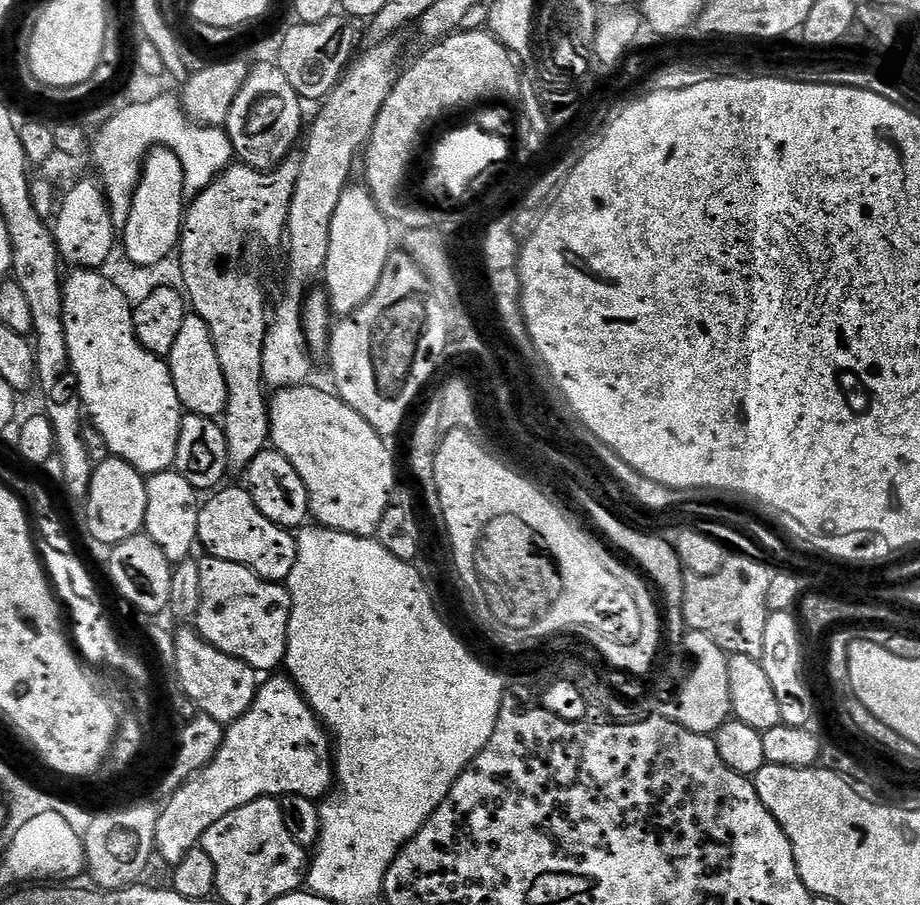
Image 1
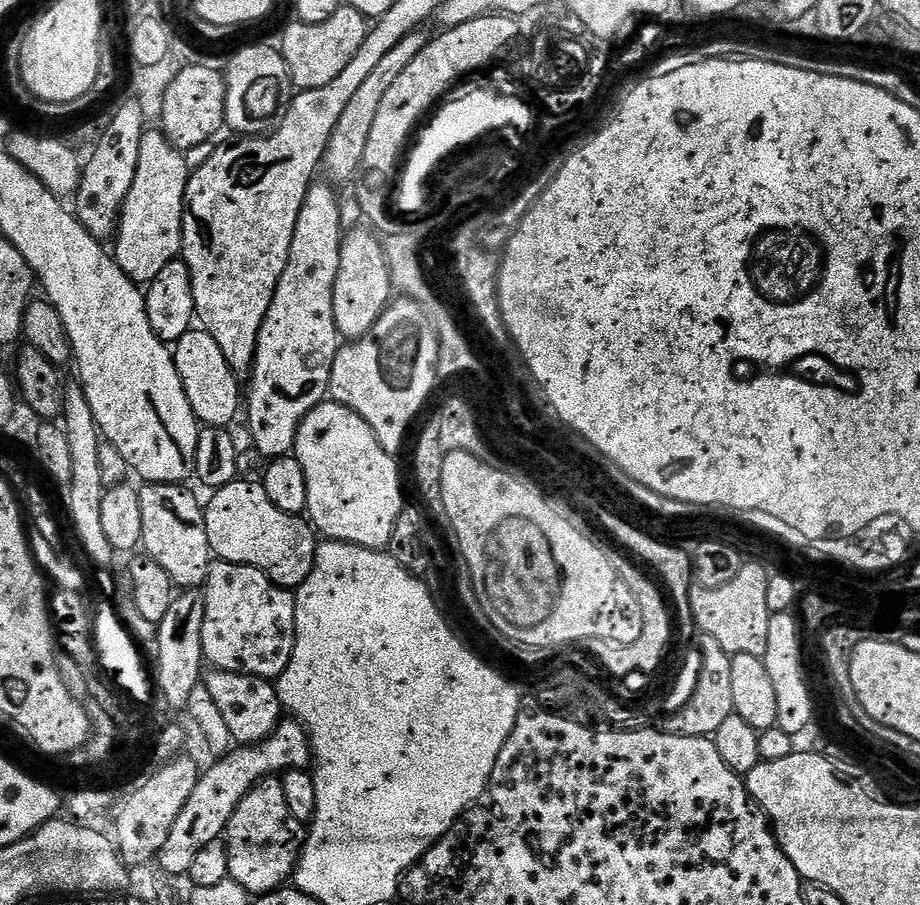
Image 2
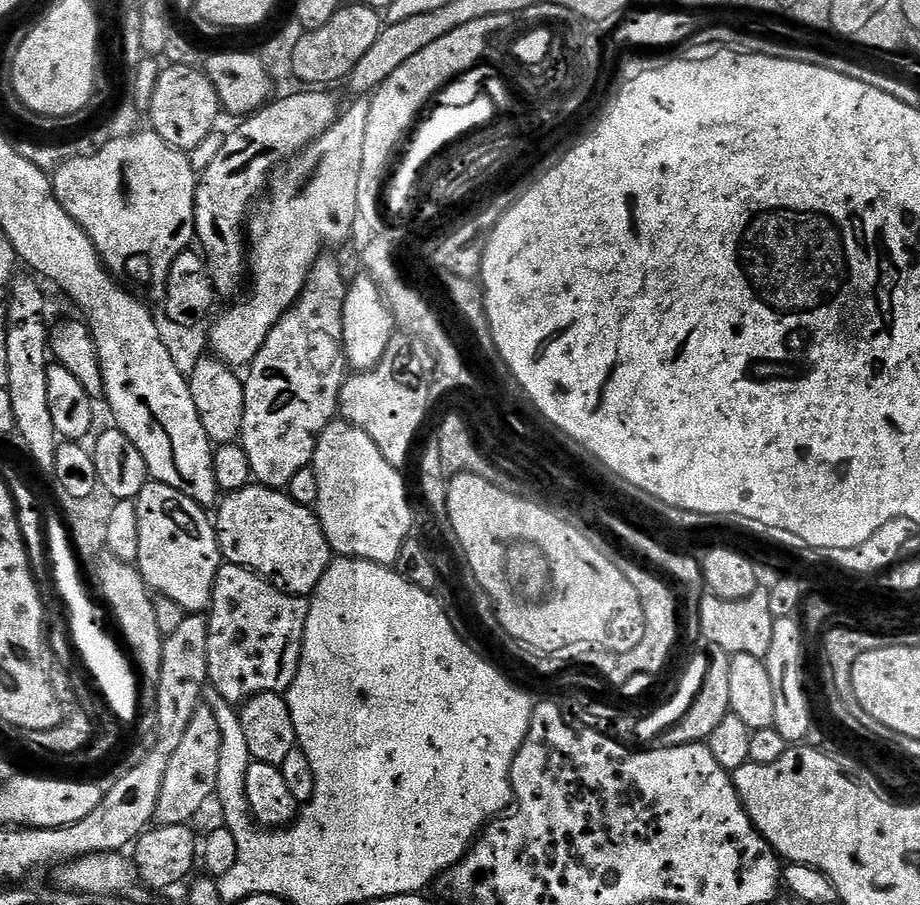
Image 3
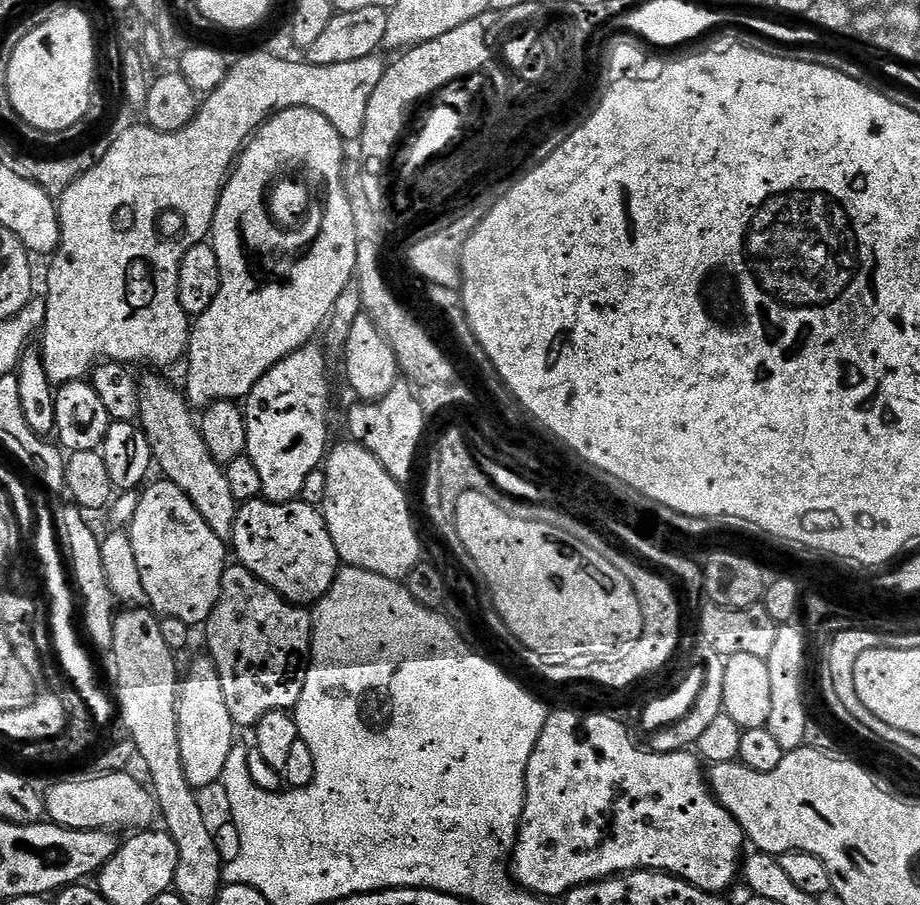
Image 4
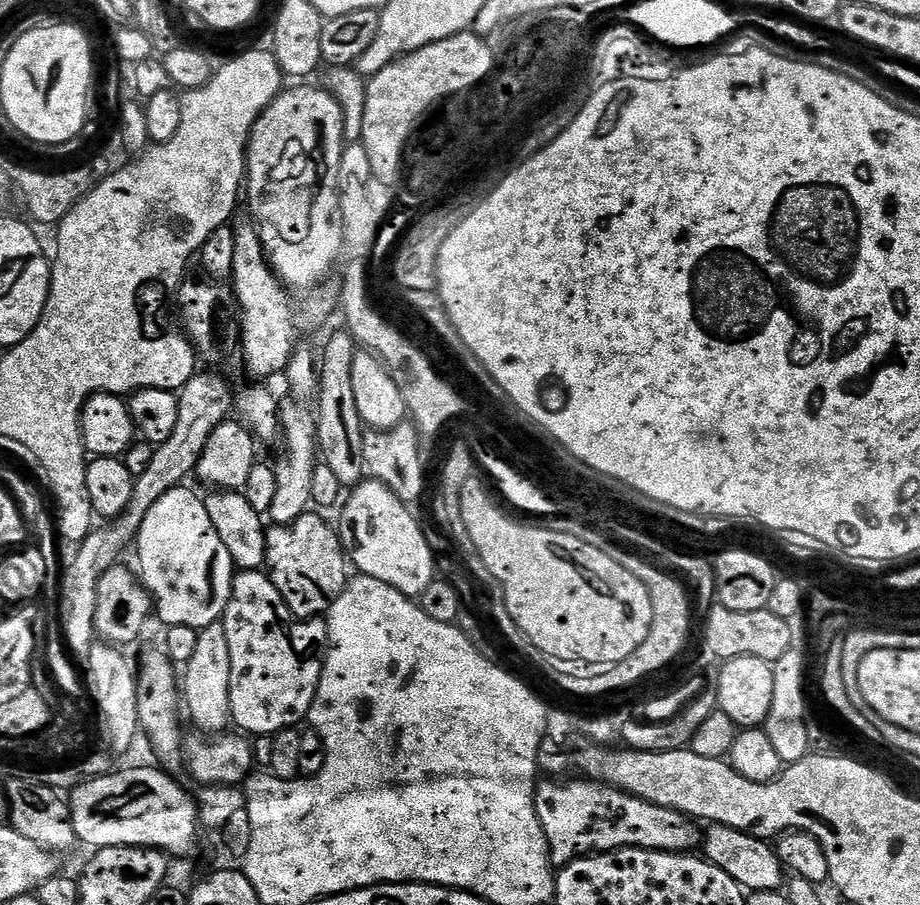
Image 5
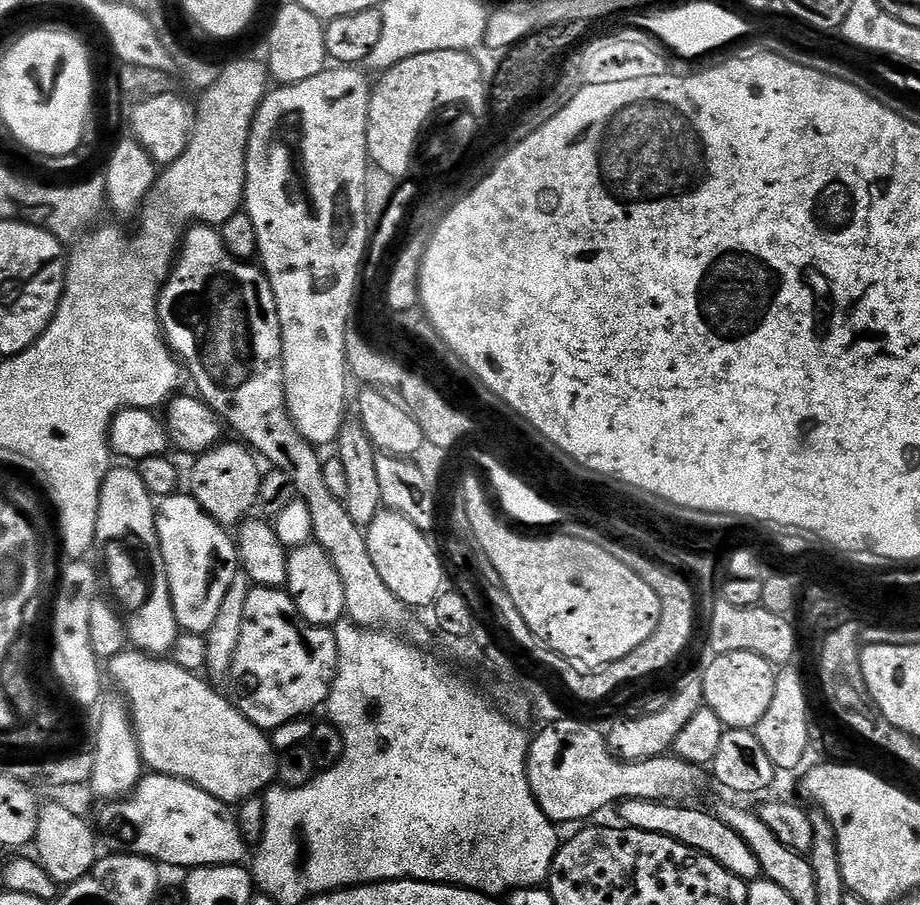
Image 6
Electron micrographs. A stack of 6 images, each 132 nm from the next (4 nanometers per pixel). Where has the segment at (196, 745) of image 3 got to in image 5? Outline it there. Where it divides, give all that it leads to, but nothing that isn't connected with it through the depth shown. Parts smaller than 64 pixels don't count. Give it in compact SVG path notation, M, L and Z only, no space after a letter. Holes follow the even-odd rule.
M217 622L198 631L198 643L190 662L182 668L182 696L186 701L186 716L204 734L220 734L229 727L230 710L230 645L226 642L223 623Z

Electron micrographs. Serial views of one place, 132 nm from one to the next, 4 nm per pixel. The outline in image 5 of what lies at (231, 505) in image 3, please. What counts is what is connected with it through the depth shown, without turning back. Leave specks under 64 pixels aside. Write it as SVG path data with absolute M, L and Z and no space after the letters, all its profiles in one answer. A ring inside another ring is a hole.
M309 510L292 524L278 524L266 532L266 571L286 606L301 620L320 618L344 593L350 579L350 561L340 542L339 531L331 528L315 511Z

